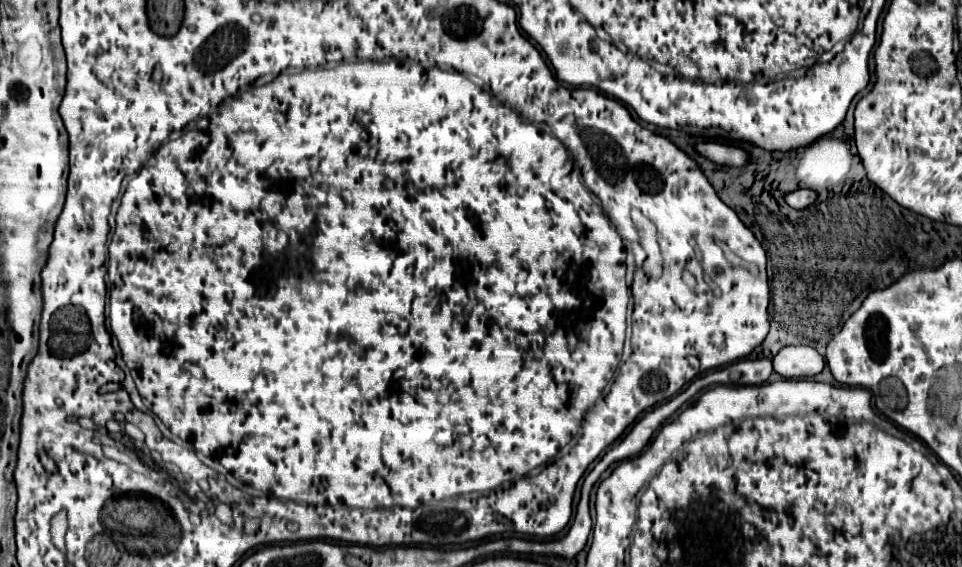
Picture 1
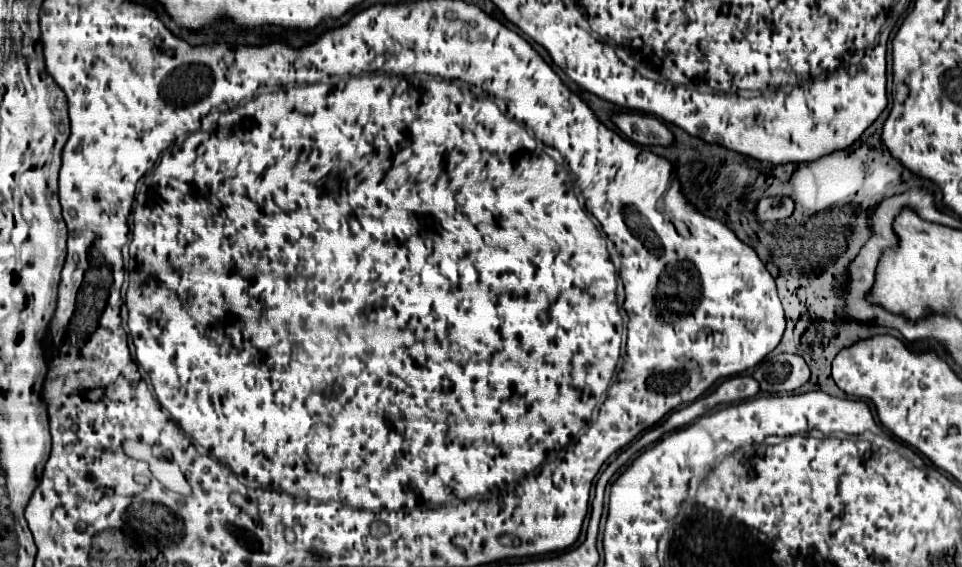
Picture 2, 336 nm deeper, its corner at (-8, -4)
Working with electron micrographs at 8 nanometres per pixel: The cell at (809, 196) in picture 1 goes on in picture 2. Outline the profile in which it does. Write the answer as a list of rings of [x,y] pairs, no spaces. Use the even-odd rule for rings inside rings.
[[[768,197],[762,199],[756,207],[760,221],[778,221],[790,217],[794,211],[794,201],[790,197]]]

